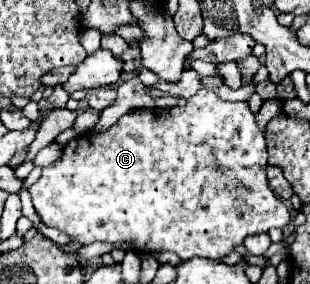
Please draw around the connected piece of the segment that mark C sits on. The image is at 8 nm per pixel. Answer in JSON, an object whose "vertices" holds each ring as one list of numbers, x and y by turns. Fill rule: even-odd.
{"vertices":[[199,89,183,107,169,107,169,109,133,109,119,117,119,121,109,127,107,131,87,131,85,135,79,135,71,139,67,145,63,145,63,153,59,161,53,165,43,167,43,173,35,185,29,187,33,207,41,221,47,227,55,227,61,233,69,235,71,241,81,243,83,247,91,243,129,243,133,245,135,253,163,253,171,251,179,255,183,261,193,259,193,257,205,257,213,261,221,261,225,255,229,255,237,245,243,245,245,237,257,235,257,233,267,233,273,227,283,229,291,221,291,211,287,209,287,203,281,201,273,189,269,187,267,181,267,141,263,131,255,123,255,113,249,109,247,103,231,103,223,101,215,91]]}

